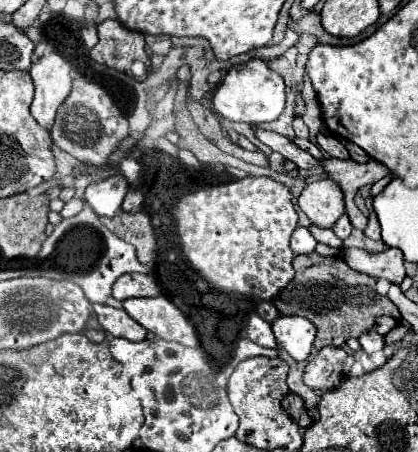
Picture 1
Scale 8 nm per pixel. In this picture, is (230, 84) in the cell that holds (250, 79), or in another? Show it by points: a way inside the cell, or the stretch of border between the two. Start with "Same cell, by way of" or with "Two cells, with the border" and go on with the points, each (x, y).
Same cell, by way of (240, 85)

